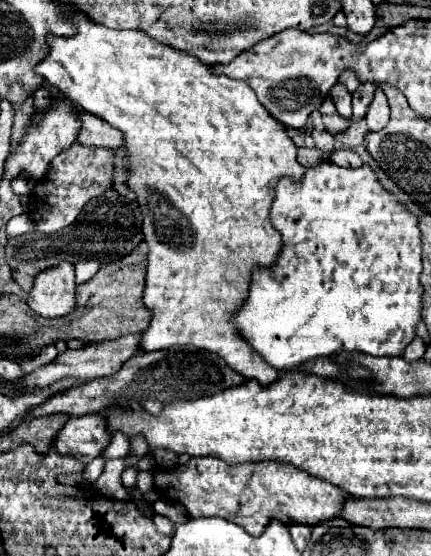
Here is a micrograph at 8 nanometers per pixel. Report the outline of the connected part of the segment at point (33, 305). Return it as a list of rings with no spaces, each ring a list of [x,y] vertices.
[[[62,261],[36,275],[28,295],[28,307],[42,317],[62,317],[74,309],[74,293],[74,267]]]

